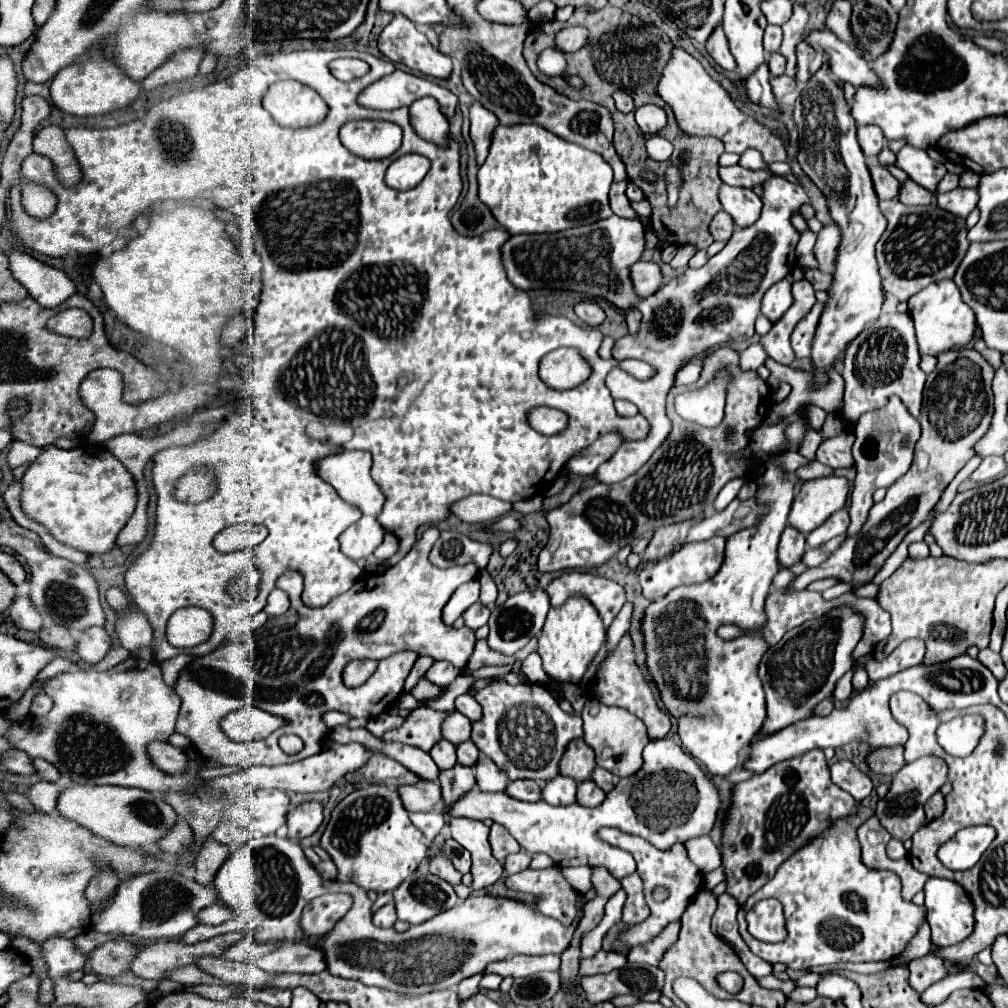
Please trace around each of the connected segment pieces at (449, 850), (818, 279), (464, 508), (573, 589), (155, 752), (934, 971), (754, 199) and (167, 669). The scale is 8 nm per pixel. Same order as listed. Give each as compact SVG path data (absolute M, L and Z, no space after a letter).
M446 839L444 853L454 863L456 871L460 871L460 873L468 873L470 871L470 853L464 847L460 847L454 839Z
M805 268L805 279L813 285L815 291L826 291L832 284L831 274L823 273L816 268Z
M472 495L454 505L454 513L458 519L466 523L480 523L480 521L490 521L494 517L506 515L512 511L510 503L486 497L486 495Z
M570 571L570 573L556 577L548 585L546 591L548 591L550 603L554 607L562 605L566 601L566 597L570 597L574 593L584 595L598 609L598 613L604 621L604 629L608 629L608 625L612 625L610 621L614 621L614 617L626 603L626 589L622 585L618 585L612 579L598 577L598 575L584 573L584 571Z
M150 743L148 745L148 753L150 753L150 759L154 761L154 765L158 769L162 769L164 773L170 773L170 775L178 775L178 773L184 773L186 767L188 767L188 755L170 745L170 743Z
M936 945L930 947L930 951L920 957L920 959L912 959L908 963L910 969L910 985L912 989L920 995L924 993L924 989L928 989L928 985L932 985L932 981L940 981L940 977L948 977L948 969L944 967L944 961L934 955L936 953Z
M722 183L720 187L720 203L728 215L732 215L738 227L748 227L760 217L762 201L760 197L746 187L732 187Z
M176 655L176 657L172 657L172 659L166 659L166 661L162 661L160 663L160 667L162 667L162 675L164 675L164 681L170 685L170 687L174 687L174 681L176 681L176 677L178 677L178 673L192 661L194 657L192 655Z

